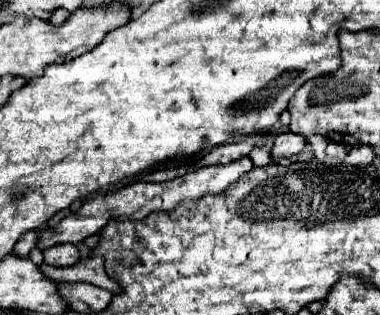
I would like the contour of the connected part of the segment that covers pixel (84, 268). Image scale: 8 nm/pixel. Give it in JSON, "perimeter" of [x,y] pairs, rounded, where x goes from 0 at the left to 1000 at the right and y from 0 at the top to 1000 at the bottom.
{"perimeter":[[[268,813],[216,819],[200,844],[184,844],[184,851],[137,851],[126,838],[111,838],[111,863],[147,895],[232,895],[232,902],[268,908],[295,933],[316,927],[316,902],[274,863]]]}

